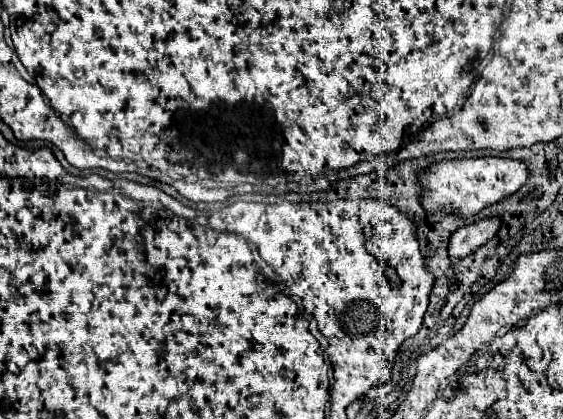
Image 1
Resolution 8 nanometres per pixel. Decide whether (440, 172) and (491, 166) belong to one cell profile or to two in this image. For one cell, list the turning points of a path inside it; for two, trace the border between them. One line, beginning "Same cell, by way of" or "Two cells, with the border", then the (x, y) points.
Same cell, by way of (466, 168)

